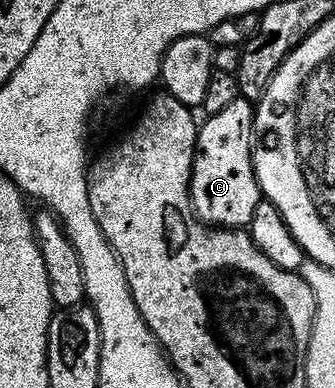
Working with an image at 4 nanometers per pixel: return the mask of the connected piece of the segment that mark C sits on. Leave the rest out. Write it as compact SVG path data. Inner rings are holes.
M239 98L229 106L224 106L224 110L209 113L205 117L206 121L201 121L198 141L194 147L194 168L190 171L190 205L194 207L194 215L207 226L221 226L226 230L234 230L239 226L249 225L259 200L263 199L263 194L258 189L252 155L254 110L255 105L251 101L249 104L246 98Z

